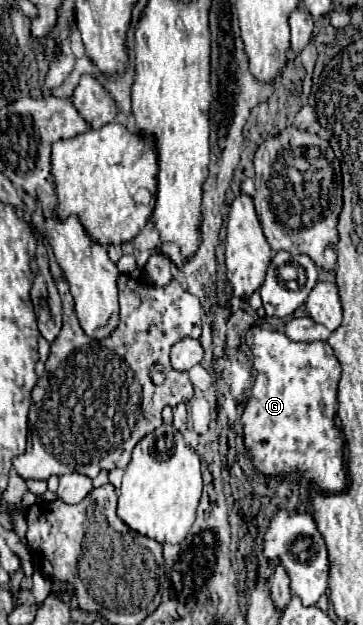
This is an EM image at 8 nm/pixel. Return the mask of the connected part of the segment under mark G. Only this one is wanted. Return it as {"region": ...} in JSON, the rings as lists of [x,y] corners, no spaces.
{"region":[[[259,326],[249,328],[245,336],[247,346],[253,352],[253,368],[257,372],[251,396],[245,404],[241,424],[243,442],[253,460],[253,466],[269,478],[293,478],[301,476],[309,484],[317,484],[323,494],[339,494],[347,488],[343,436],[335,426],[337,410],[337,382],[341,378],[341,366],[327,342],[295,342],[285,332],[263,330]]]}

